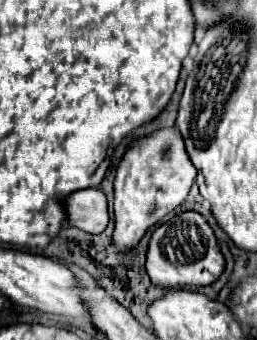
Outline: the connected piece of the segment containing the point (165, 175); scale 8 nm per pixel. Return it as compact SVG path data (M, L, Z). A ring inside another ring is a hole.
M173 128L155 130L129 144L115 174L115 244L119 250L135 246L143 234L163 216L171 214L189 194L197 170L189 160L181 132Z

